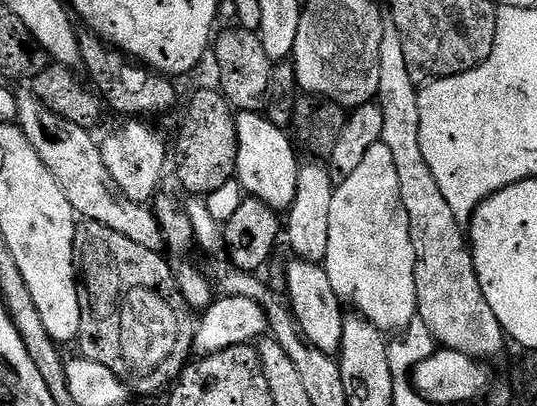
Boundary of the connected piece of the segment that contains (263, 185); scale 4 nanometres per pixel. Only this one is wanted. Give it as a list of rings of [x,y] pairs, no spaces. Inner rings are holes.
[[[245,110],[236,113],[235,127],[237,128],[237,164],[235,178],[242,189],[250,197],[269,204],[277,212],[287,212],[297,195],[298,172],[300,159],[295,159],[296,147],[292,139],[275,122],[262,118],[262,113]]]

